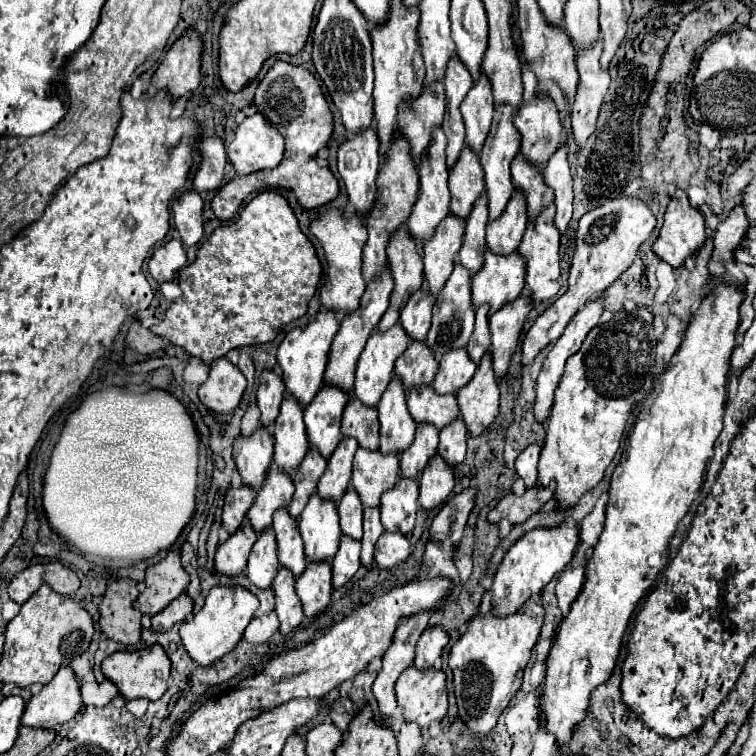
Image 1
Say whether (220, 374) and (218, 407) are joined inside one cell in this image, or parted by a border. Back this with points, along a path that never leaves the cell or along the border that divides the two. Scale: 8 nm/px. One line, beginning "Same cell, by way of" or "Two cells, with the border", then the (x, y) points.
Same cell, by way of (213, 390), (215, 405)

